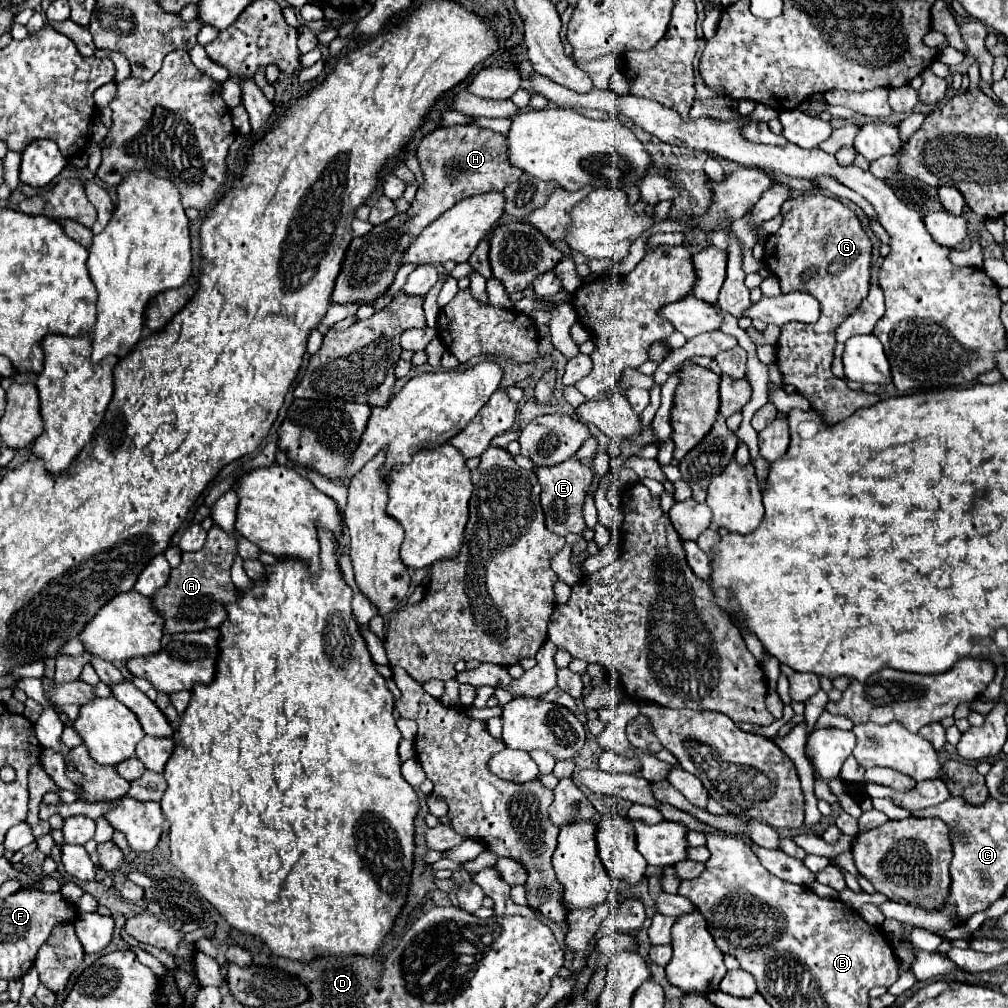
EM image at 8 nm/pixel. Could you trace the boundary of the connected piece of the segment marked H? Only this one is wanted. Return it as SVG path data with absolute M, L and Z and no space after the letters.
M476 125L440 127L420 141L416 155L424 173L424 183L410 203L410 209L394 215L386 223L374 225L366 235L350 241L334 285L332 303L374 305L394 283L394 277L402 267L406 247L414 243L414 237L418 237L422 229L436 221L444 211L452 209L458 201L490 191L502 191L522 175L522 171L508 161L504 135Z

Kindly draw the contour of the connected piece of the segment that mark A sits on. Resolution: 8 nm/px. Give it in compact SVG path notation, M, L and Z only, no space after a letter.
M214 523L208 531L206 547L200 553L182 553L182 563L172 569L168 585L152 595L156 609L162 611L162 617L166 619L166 633L204 631L210 627L220 627L226 621L226 605L240 599L240 591L230 579L230 569L238 555L240 539L242 535L238 535L238 531L226 533Z

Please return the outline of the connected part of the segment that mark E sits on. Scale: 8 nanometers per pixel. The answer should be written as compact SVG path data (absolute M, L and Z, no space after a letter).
M568 459L560 465L554 465L554 467L538 467L536 477L542 485L540 499L542 499L542 511L546 515L548 531L552 531L560 537L566 537L568 533L584 533L586 523L582 517L582 507L584 507L588 487L592 485L594 473L586 465L582 465L580 461Z

